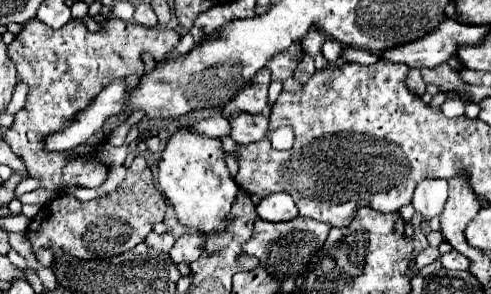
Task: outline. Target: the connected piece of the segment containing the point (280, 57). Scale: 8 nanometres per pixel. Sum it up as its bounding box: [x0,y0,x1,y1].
[265,42,303,82]

